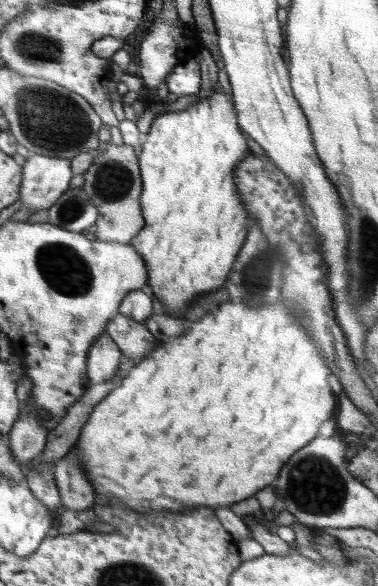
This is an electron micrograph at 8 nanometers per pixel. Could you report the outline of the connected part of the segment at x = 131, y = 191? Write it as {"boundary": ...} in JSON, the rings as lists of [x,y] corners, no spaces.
{"boundary":[[[114,140],[85,171],[82,189],[100,212],[93,228],[97,239],[128,244],[143,229],[145,222],[139,203],[143,189],[140,177],[139,156],[136,155],[134,146],[118,144]]]}

